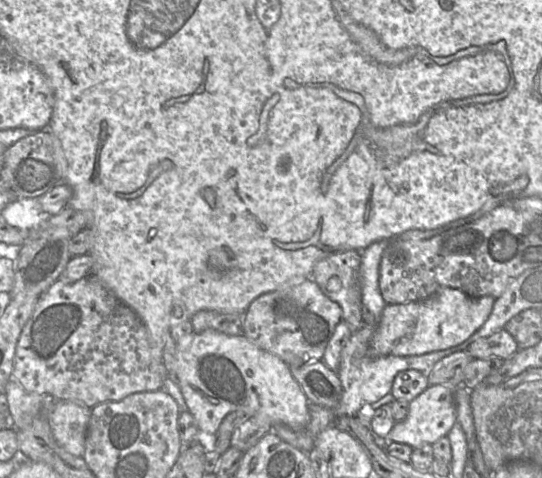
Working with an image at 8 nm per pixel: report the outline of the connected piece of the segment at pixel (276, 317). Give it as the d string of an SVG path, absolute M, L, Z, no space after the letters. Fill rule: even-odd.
M308 277L288 289L262 294L243 315L244 336L259 348L280 357L288 366L298 367L311 361L322 361L335 327L342 320L341 307Z

